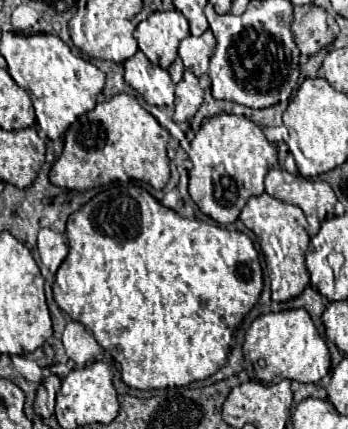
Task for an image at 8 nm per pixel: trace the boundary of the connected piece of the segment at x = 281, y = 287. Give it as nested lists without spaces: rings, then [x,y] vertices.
[[[262,193],[258,197],[250,197],[250,201],[244,205],[240,213],[240,221],[258,237],[258,243],[264,253],[266,269],[270,275],[272,301],[280,303],[300,295],[304,287],[310,283],[310,273],[304,263],[304,253],[308,249],[310,237],[302,227],[302,223],[306,221],[303,211],[298,206],[282,203],[270,197],[268,193]]]

